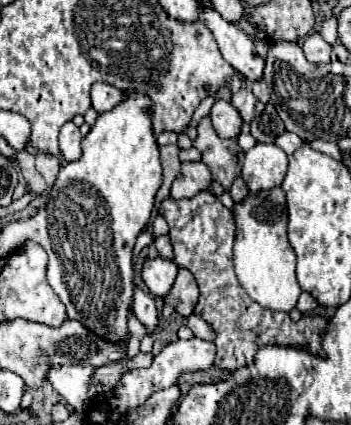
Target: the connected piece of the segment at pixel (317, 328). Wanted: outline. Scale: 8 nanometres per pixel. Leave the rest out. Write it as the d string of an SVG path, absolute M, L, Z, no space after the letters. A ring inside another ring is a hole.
M201 191L191 199L169 197L161 203L159 215L163 215L169 223L173 261L179 267L189 269L201 289L199 303L195 305L195 315L205 319L215 331L217 367L235 371L243 365L249 365L261 345L301 345L311 353L323 355L321 333L327 327L327 321L323 317L303 315L297 323L293 323L287 313L269 311L247 297L233 271L235 219L211 191Z

